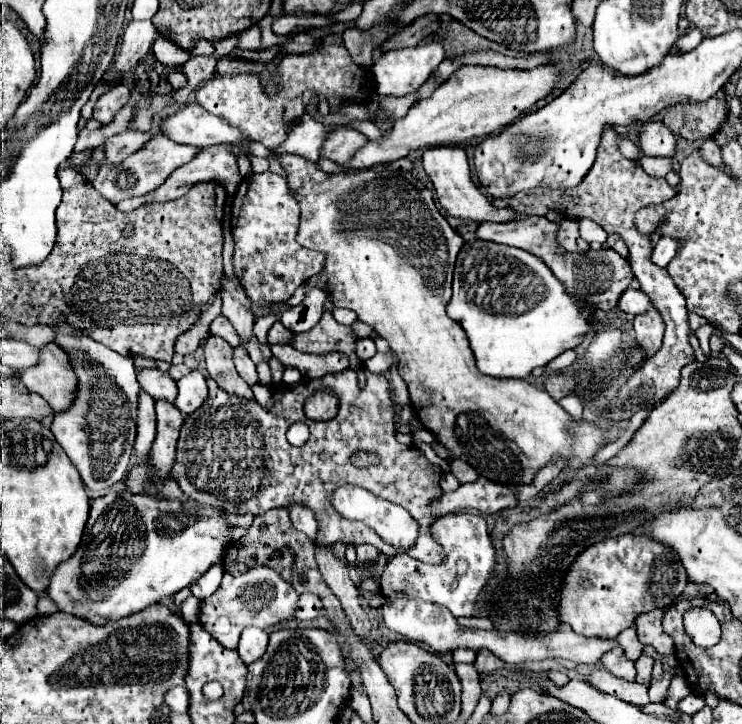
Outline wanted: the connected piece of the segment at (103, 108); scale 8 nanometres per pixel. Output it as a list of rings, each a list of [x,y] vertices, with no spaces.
[[[119,83],[115,87],[111,87],[107,93],[103,93],[93,109],[93,119],[97,119],[101,125],[109,125],[115,117],[115,113],[127,103],[129,99],[129,87],[127,83]]]

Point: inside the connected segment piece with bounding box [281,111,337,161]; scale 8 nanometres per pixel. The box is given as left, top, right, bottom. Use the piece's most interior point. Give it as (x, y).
(308, 135)

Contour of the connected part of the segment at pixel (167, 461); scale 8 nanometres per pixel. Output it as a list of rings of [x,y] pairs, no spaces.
[[[165,399],[155,401],[155,411],[157,411],[157,437],[153,441],[151,449],[151,467],[153,473],[159,477],[169,475],[173,461],[175,461],[175,445],[179,437],[179,429],[183,423],[181,411]]]

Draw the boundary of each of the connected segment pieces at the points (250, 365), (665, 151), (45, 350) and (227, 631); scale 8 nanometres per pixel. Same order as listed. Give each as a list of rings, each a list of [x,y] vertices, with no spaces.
[[[235,347],[233,361],[235,361],[237,373],[239,373],[249,385],[259,385],[259,375],[257,375],[255,363],[249,359],[249,355],[247,355],[247,351],[245,351],[243,347]]]
[[[663,121],[643,123],[639,137],[641,137],[641,151],[651,157],[673,157],[677,149],[677,135],[673,135]]]
[[[49,343],[39,349],[39,363],[19,371],[19,381],[33,393],[39,393],[55,413],[65,411],[75,397],[77,379],[67,353]]]
[[[253,567],[251,571],[237,577],[225,573],[221,587],[209,599],[203,599],[201,625],[223,647],[235,649],[239,635],[245,627],[255,625],[261,629],[269,629],[269,627],[281,625],[283,621],[295,619],[297,601],[299,601],[299,595],[295,593],[295,589],[269,567]]]

